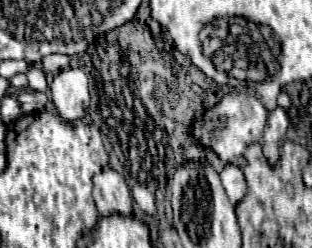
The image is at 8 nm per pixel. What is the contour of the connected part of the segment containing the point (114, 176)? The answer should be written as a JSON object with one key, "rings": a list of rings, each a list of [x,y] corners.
{"rings":[[[106,167],[92,177],[92,183],[94,183],[92,195],[100,215],[132,213],[132,197],[124,177],[118,171],[114,171],[112,167]]]}

